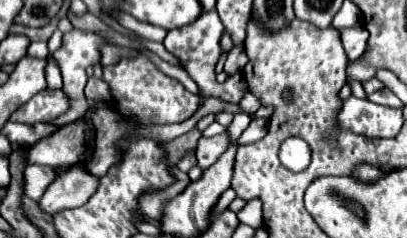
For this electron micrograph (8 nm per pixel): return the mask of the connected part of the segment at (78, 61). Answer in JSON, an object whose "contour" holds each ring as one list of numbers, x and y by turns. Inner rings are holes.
{"contour":[[71,30,71,32,65,34,65,38,63,38,63,48,57,50,57,52,53,54,53,58,55,58,55,62,57,62,59,70,61,70,63,92,65,92,65,96,71,100,71,102,69,102,69,108,71,108,71,110,67,110,65,114,61,114,61,116,49,120,49,124,53,124,53,126,65,126,65,124,69,124,69,122,81,120,81,118,85,116,85,112,89,110,89,104,87,104,87,100,85,100,85,96,83,96,83,88,85,88,85,82,87,82,85,68,87,68,87,66,93,66,95,62,99,62,99,46,101,46,101,44,105,44,105,40,99,38,99,36,93,34,93,32]]}

